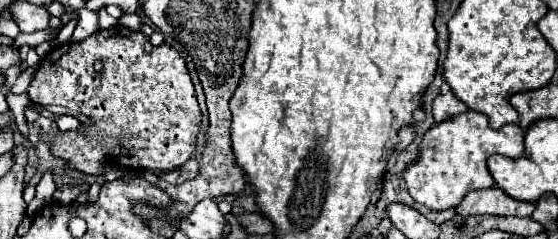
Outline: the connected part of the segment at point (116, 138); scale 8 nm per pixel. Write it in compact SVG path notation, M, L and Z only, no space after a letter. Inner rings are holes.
M114 26L108 30L98 30L90 38L70 46L52 48L42 60L30 88L28 96L40 106L64 106L76 116L86 116L92 122L82 124L80 130L58 132L48 140L50 152L56 158L68 162L70 168L88 174L102 176L104 164L118 164L122 168L144 168L144 170L164 170L170 172L180 168L196 150L196 134L200 130L200 108L196 102L194 86L180 52L168 44L152 46L148 36L142 32L128 30L124 26ZM94 62L102 62L102 72L94 72Z

